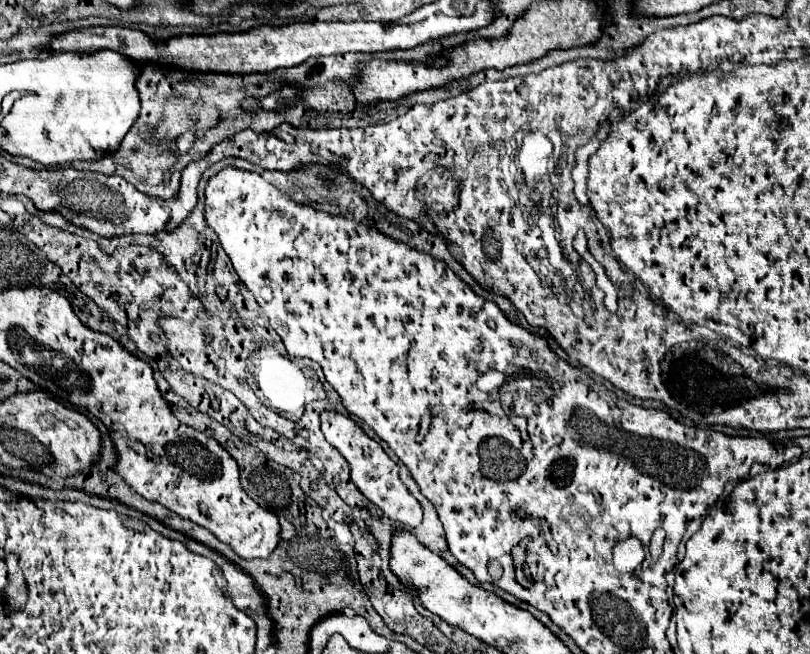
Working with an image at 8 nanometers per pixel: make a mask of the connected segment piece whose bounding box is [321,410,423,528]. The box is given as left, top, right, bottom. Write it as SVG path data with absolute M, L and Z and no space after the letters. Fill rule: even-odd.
M327 410L321 414L321 430L327 442L331 442L349 462L351 480L367 500L371 500L389 520L397 524L403 524L407 528L415 528L421 524L421 518L423 518L421 504L417 502L417 498L411 496L407 486L401 482L399 466L385 454L379 442L369 438L349 416L343 416L335 410Z

